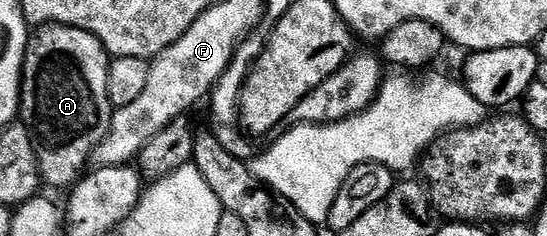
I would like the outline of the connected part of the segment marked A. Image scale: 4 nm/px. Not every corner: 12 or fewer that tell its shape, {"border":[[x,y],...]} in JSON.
{"border":[[39,27],[20,120],[40,175],[69,189],[109,134],[111,57],[91,32]]}

